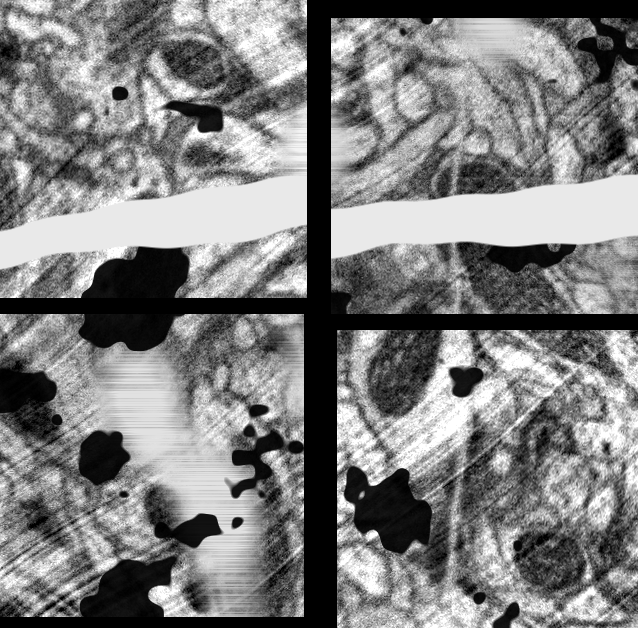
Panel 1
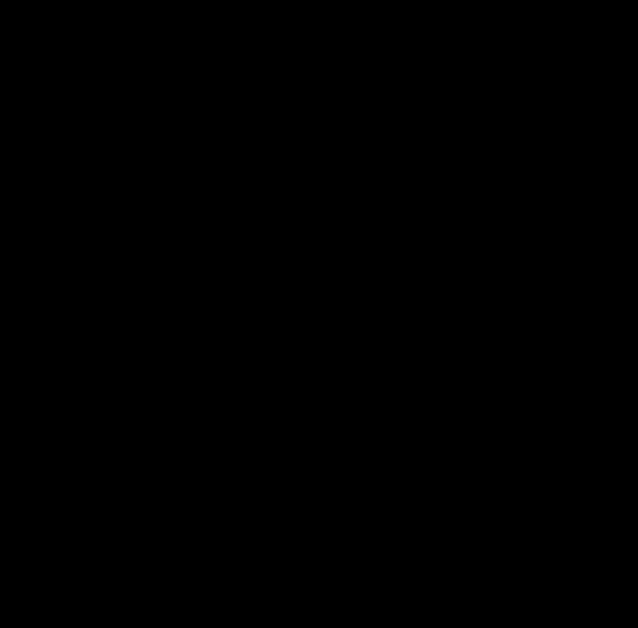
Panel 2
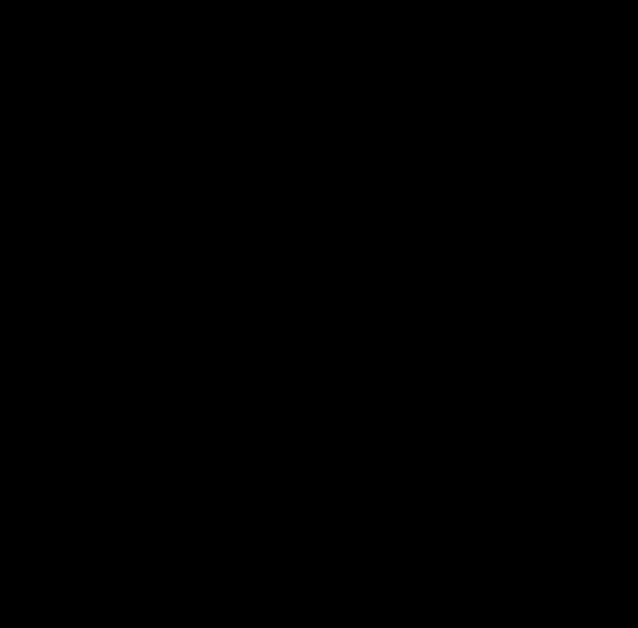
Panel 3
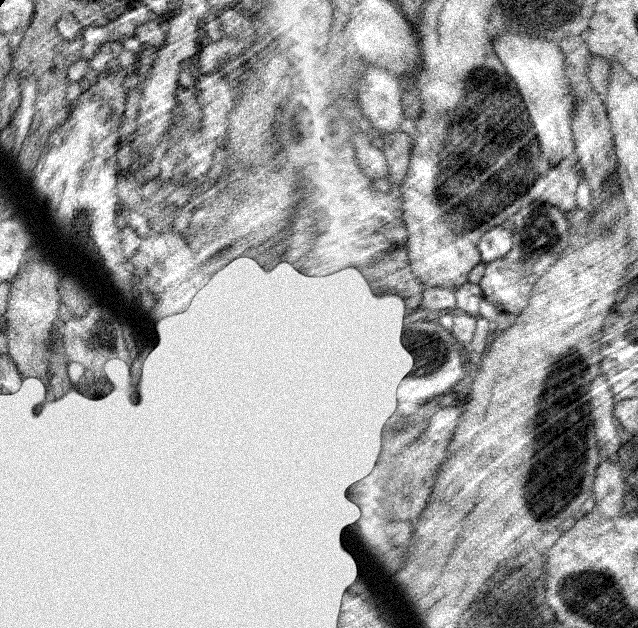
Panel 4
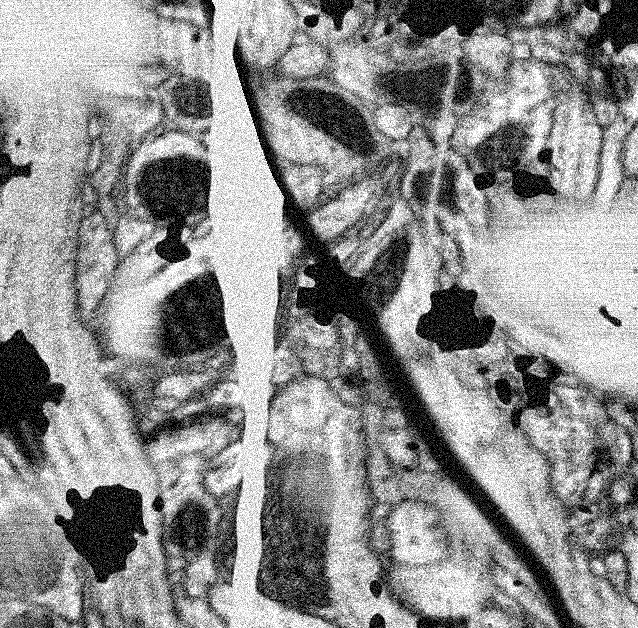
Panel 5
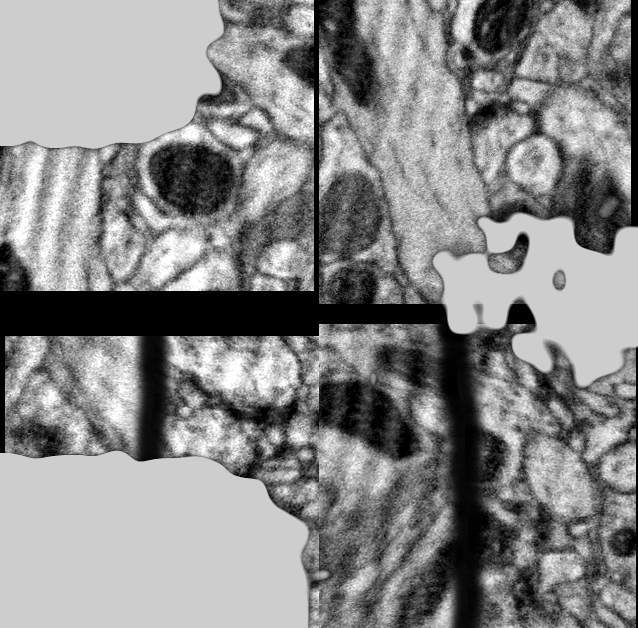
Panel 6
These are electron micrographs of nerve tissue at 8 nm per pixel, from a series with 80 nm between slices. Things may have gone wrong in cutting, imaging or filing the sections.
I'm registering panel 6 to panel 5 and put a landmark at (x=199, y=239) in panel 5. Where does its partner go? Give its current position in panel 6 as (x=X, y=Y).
(x=223, y=245)

